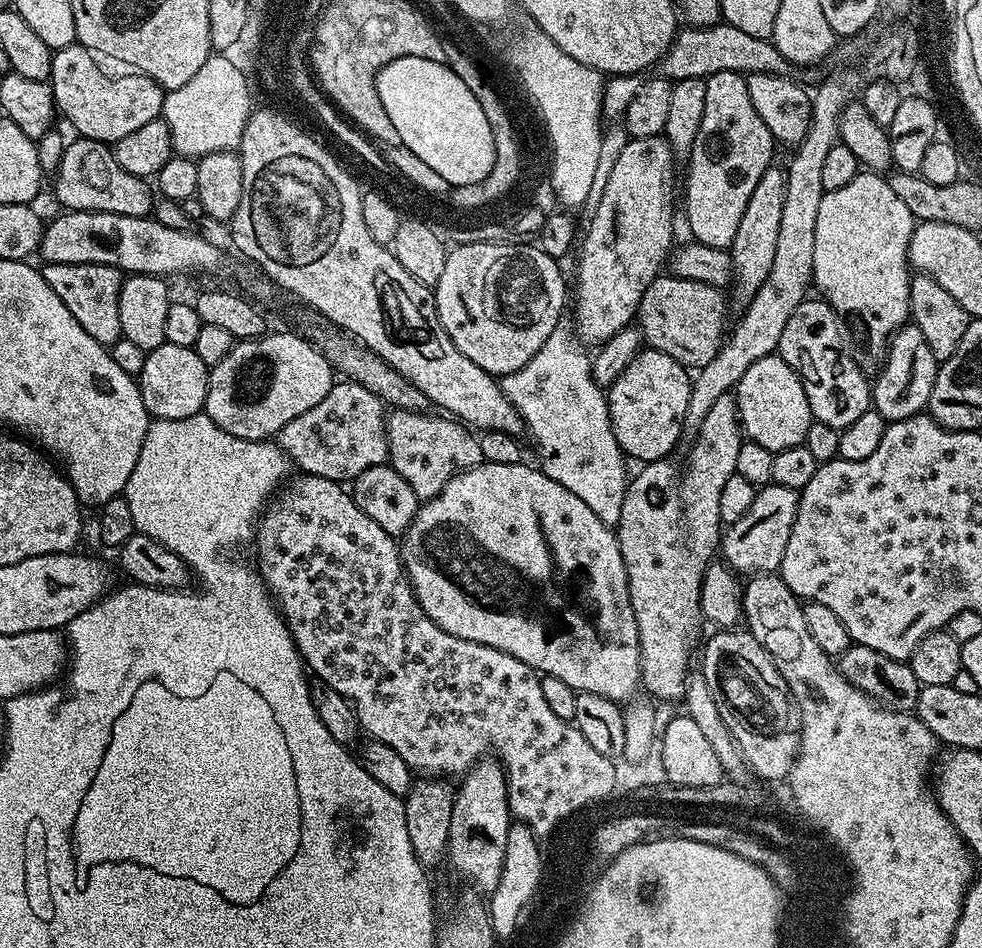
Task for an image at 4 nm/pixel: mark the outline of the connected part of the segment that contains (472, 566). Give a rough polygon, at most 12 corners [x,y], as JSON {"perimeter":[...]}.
{"perimeter":[[528,462],[421,503],[436,625],[577,694],[641,691],[616,533]]}

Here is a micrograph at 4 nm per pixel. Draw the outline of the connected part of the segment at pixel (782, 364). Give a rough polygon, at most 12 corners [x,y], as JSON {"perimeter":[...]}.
{"perimeter":[[779,354],[736,383],[747,439],[774,454],[814,423],[799,374]]}

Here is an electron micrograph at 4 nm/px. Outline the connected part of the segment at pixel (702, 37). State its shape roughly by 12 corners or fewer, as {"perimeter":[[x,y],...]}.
{"perimeter":[[721,22],[681,27],[658,71],[787,76],[771,40]]}

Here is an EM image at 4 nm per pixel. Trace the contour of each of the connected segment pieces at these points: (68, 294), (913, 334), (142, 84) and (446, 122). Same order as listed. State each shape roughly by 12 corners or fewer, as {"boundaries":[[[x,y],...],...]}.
{"boundaries":[[[44,264],[50,290],[99,344],[121,339],[125,277],[105,264]],[[909,322],[892,334],[872,408],[921,415],[938,362]],[[79,42],[52,53],[56,107],[83,139],[115,142],[161,115],[135,70],[104,76]],[[407,56],[376,75],[387,127],[453,189],[494,134],[461,73]]]}

